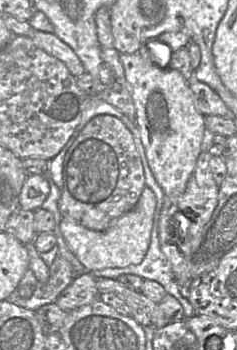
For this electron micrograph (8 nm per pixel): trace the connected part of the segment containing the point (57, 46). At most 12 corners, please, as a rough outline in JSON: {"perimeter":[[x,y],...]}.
{"perimeter":[[32,28],[37,47],[62,61],[75,77],[85,72],[73,49],[54,33]]}

